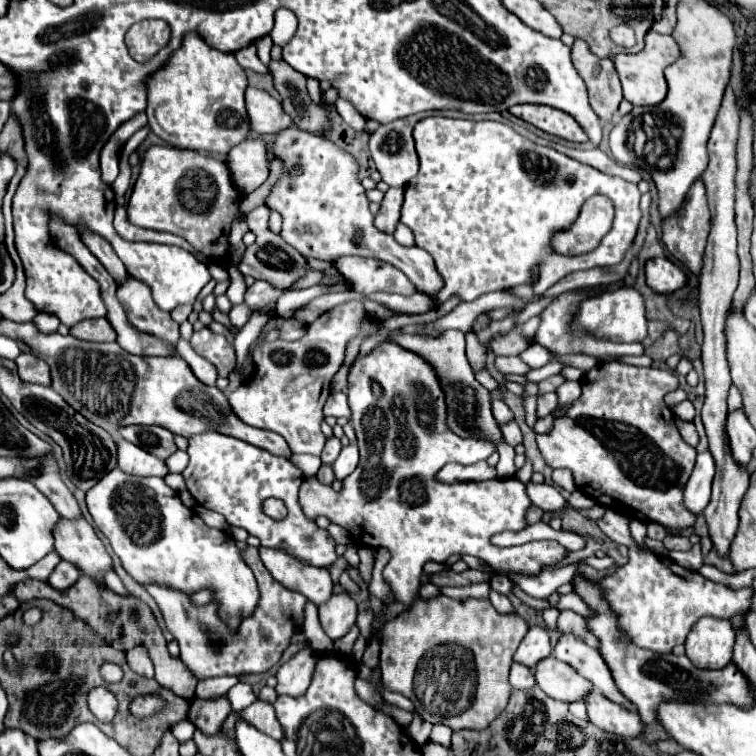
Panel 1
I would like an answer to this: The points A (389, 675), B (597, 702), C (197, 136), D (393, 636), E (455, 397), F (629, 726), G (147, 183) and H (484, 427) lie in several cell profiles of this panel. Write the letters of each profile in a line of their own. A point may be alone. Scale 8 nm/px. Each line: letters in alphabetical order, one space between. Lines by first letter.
A D
B F
C
E H
G

